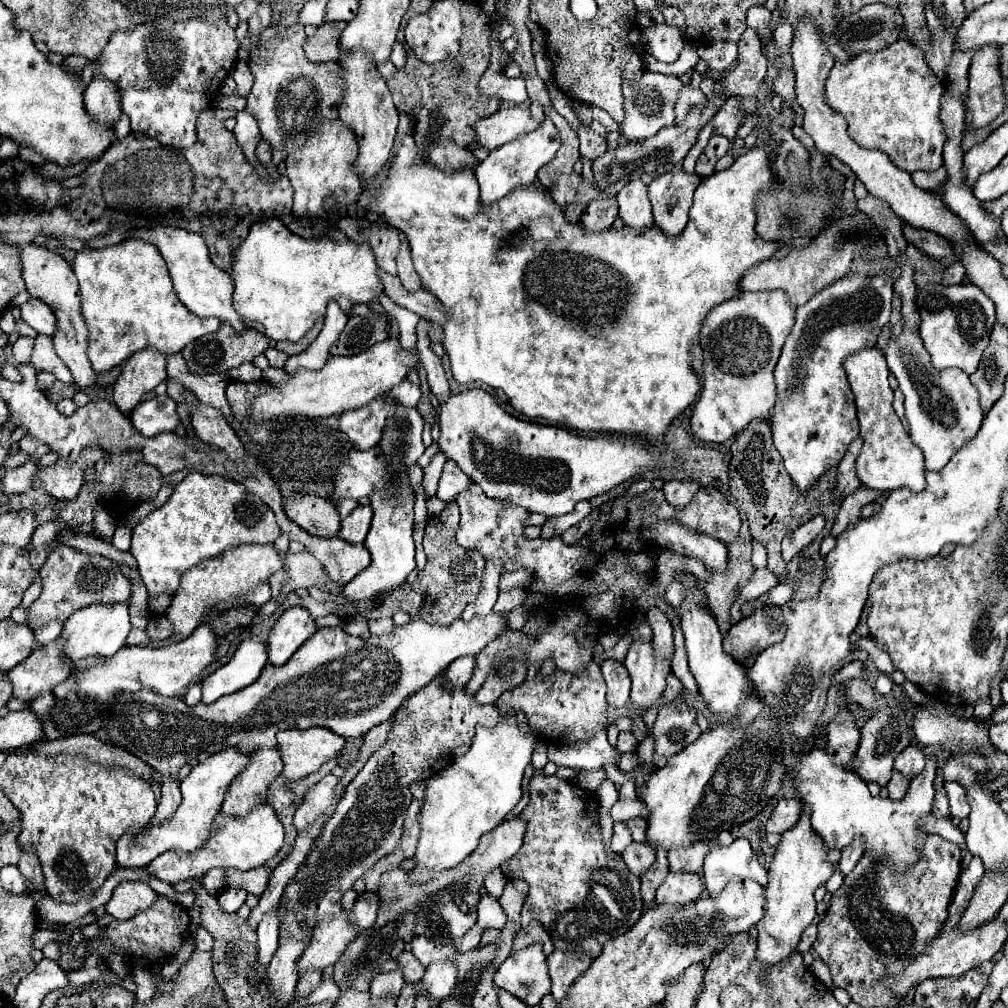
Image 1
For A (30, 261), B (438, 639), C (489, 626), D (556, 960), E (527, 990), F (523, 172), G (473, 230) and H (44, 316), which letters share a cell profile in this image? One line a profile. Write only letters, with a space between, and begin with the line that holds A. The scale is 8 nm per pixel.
A
B C
D
E
F
G
H

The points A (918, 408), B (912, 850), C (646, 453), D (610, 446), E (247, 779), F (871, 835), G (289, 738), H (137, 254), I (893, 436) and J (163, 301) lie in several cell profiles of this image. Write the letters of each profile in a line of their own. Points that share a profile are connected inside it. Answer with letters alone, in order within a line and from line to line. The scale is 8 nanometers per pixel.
A
B F
C D
E
G
H J
I

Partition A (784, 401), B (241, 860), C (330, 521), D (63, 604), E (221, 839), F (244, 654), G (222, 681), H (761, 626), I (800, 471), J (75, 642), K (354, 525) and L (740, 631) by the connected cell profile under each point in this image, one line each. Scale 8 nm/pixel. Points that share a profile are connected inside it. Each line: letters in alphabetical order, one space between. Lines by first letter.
A I
B E
C
D
F G
H L
J
K

